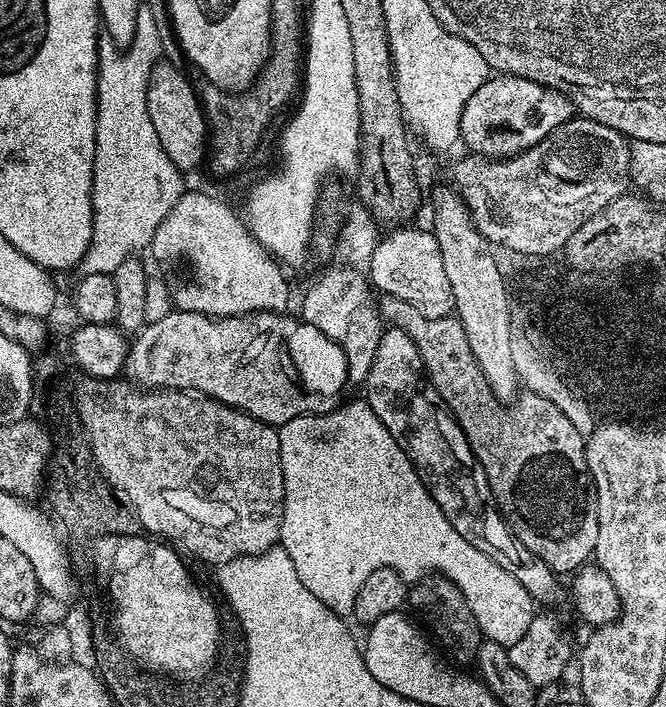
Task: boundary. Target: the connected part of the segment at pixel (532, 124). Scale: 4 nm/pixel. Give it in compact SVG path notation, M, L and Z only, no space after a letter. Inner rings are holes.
M493 75L466 101L460 139L473 156L503 160L542 142L558 126L573 119L572 101L553 88L526 78Z

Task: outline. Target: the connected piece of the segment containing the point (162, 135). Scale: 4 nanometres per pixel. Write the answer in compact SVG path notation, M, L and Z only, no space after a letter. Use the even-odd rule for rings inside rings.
M161 62L152 67L150 82L146 90L146 106L150 122L154 122L154 134L166 150L166 158L182 174L189 174L200 163L205 163L206 149L210 144L208 122L204 119L204 109L200 107L200 98L196 94L193 81L188 81L172 64Z

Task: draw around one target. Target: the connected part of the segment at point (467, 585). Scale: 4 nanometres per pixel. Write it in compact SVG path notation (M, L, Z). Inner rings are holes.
M360 398L353 404L338 409L337 412L331 412L299 416L290 422L279 425L278 428L280 453L282 454L282 474L284 475L284 513L282 514L278 544L279 547L286 550L286 554L290 554L290 562L294 562L294 570L298 570L298 578L302 578L302 586L306 586L306 590L310 590L310 594L314 594L314 598L318 598L318 602L322 602L330 611L337 614L348 614L351 613L354 606L358 586L362 586L362 582L366 582L367 576L374 574L374 570L389 568L392 572L397 572L405 582L415 582L423 580L425 576L439 574L445 576L447 580L455 582L474 614L476 625L479 626L481 633L487 639L505 646L518 642L518 638L522 638L522 634L526 634L526 626L530 626L534 615L532 596L526 594L526 589L510 574L506 574L506 570L502 570L502 566L498 566L498 562L486 558L486 554L482 554L482 550L474 550L474 546L470 546L470 542L466 542L466 538L462 538L462 534L458 534L458 530L454 530L454 526L450 526L446 514L442 514L438 502L434 502L434 498L426 490L422 478L418 478L416 467L412 465L410 458L398 446L398 442L394 442L390 430L386 430L386 426L382 426L382 422L378 422L378 414L374 414L374 410L368 404L367 399Z

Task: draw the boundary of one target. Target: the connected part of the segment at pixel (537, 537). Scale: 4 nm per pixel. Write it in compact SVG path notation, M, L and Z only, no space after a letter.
M385 292L379 293L378 307L385 325L410 334L414 346L418 346L428 382L434 386L434 390L438 390L440 400L458 422L470 450L476 456L477 464L482 466L486 474L500 515L508 523L516 542L542 558L542 562L546 562L546 566L557 574L575 573L577 568L589 563L598 542L598 510L596 487L592 485L592 475L586 466L586 437L578 434L573 423L557 406L538 394L517 395L510 406L497 400L470 350L466 330L455 315L430 318L409 302L400 301Z

